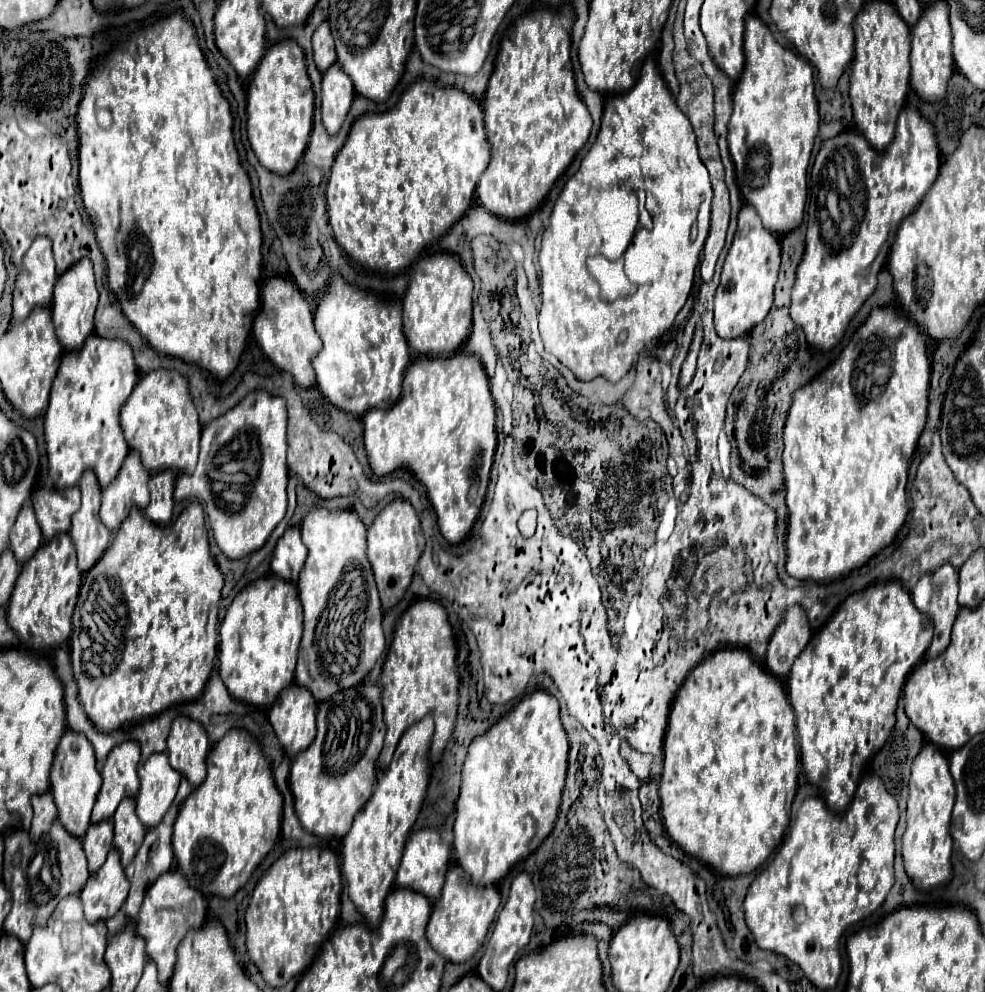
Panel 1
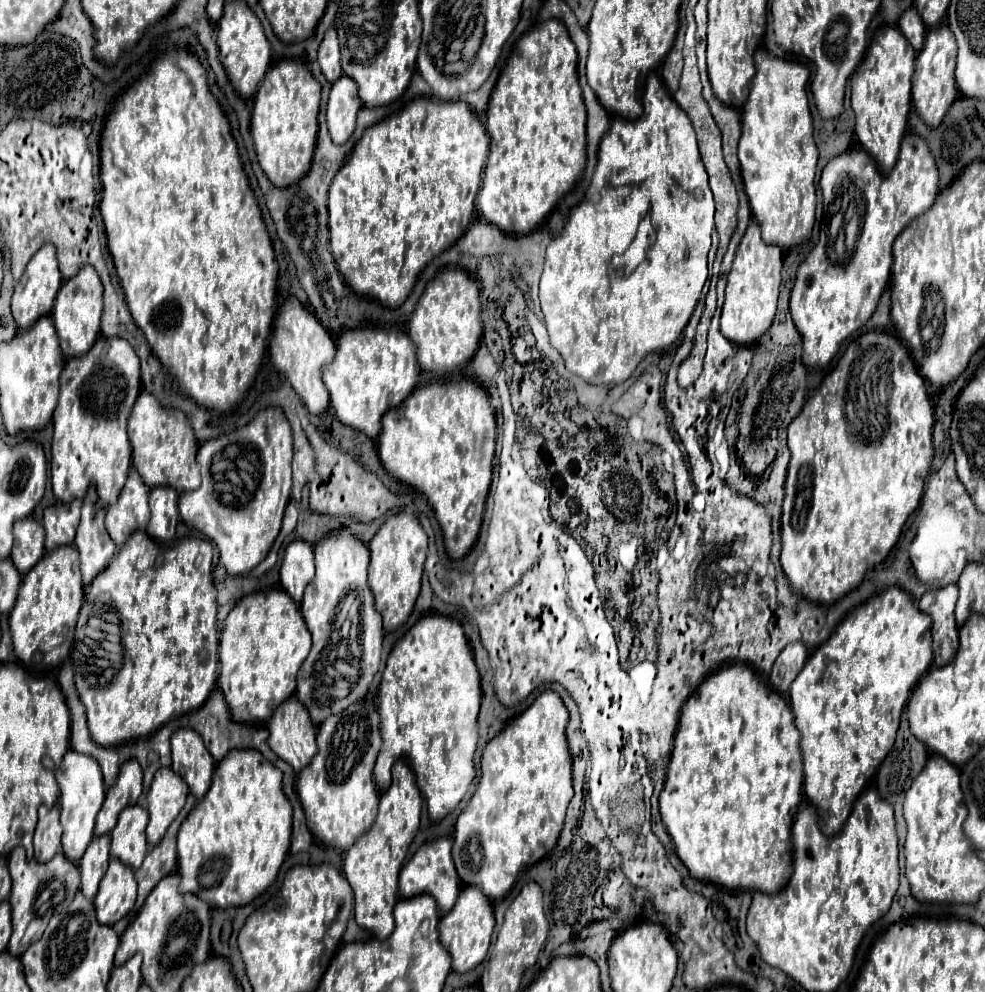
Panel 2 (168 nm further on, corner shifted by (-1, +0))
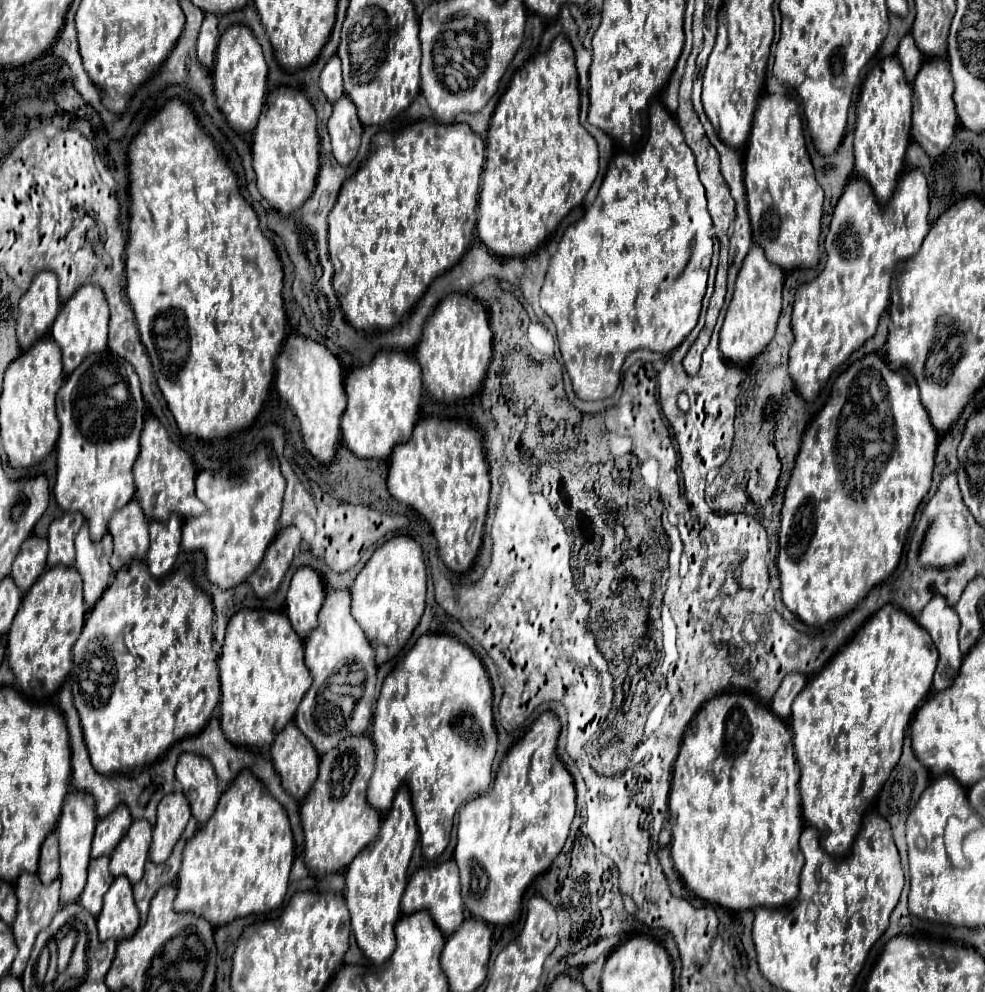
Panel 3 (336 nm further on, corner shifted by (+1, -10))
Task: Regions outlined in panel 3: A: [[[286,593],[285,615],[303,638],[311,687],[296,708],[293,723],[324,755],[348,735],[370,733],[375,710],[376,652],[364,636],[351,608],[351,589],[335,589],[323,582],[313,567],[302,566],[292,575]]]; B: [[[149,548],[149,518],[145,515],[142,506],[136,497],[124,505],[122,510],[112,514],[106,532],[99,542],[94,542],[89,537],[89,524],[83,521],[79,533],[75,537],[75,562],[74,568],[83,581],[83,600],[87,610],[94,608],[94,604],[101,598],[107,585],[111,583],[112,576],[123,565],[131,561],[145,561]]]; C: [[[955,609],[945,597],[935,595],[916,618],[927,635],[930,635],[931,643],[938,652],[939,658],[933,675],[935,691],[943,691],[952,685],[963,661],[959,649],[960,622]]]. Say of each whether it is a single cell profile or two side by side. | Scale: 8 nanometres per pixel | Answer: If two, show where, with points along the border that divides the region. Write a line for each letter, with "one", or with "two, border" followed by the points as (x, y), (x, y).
A: two, border (326, 585), (323, 590), (323, 599), (317, 613), (316, 623), (304, 638)
B: two, border (108, 532), (112, 537), (112, 553), (109, 562), (114, 572)
C: one

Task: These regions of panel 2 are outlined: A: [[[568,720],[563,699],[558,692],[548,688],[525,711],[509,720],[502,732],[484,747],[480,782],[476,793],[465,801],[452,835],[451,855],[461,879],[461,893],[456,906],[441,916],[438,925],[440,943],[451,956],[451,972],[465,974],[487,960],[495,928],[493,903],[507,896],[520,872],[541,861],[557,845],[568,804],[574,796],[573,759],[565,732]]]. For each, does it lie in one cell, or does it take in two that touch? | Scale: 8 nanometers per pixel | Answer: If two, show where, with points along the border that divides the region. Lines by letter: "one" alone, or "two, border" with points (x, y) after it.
A: two, border (462, 886), (476, 886), (492, 903)

